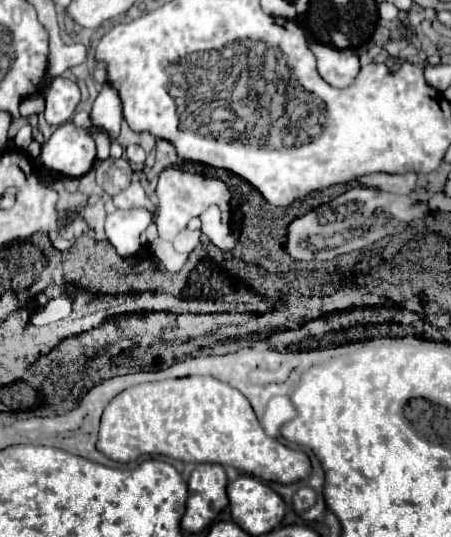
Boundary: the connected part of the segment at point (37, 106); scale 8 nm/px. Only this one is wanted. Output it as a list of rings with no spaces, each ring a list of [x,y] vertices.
[[[22,100],[20,102],[20,116],[32,116],[32,114],[40,114],[44,110],[44,100]]]

